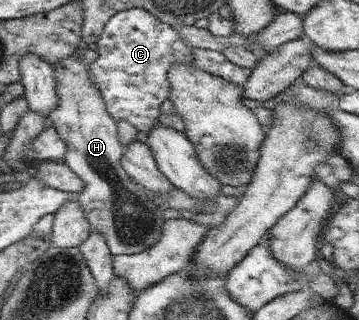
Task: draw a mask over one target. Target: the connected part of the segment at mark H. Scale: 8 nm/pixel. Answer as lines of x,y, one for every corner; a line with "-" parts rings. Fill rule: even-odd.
82,40
73,55
53,65
58,103
49,113
48,125
58,132
59,138
66,144
67,151
62,162
84,180
85,188
76,195
76,199
83,207
91,231
104,235
113,256
138,253
152,247
161,238
165,224
162,215
166,209
153,201
154,194
142,189
122,168
124,146
117,134
117,121
108,113
100,91
92,87
88,64
82,61
82,54
87,48
88,45

